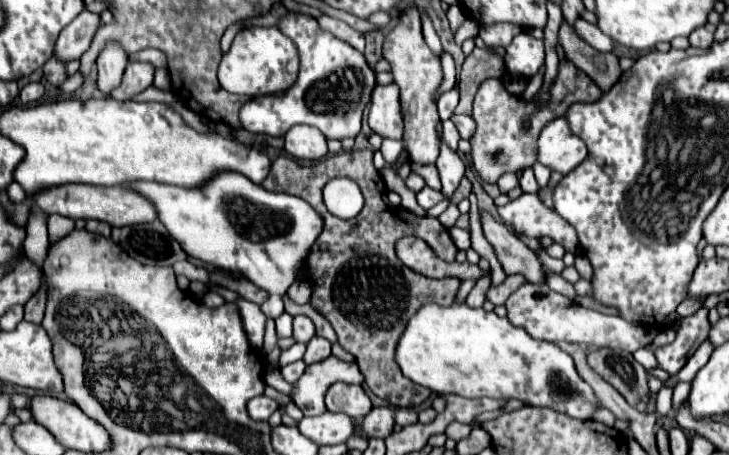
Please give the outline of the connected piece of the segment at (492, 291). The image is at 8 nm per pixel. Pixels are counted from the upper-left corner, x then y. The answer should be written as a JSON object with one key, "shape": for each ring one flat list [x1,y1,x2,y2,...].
{"shape":[[507,276,507,280,499,286,499,288,489,288,489,292,487,292,487,300,491,300,493,304,505,304,507,302,507,298,509,298,509,294,513,294,513,290,517,290,517,286,521,286,521,284,525,284,525,278,521,278,521,276]]}

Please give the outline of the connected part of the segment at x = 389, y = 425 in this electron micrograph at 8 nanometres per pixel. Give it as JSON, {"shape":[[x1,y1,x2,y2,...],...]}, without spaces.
{"shape":[[373,408,365,418,363,418,363,430,367,432,369,438,387,438,393,432,395,418,393,408]]}

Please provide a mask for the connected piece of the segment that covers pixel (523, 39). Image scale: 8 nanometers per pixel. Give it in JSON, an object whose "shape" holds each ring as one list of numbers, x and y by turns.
{"shape":[[521,32,507,46,505,68,513,74,531,78,543,66,543,42,533,38,529,32]]}

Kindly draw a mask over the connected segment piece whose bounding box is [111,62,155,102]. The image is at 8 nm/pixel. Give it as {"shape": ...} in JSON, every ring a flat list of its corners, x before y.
{"shape":[[131,62,125,68,123,74,123,82,117,90,113,90,115,100,133,100,133,96,137,96,139,92,143,92,145,88,149,88,153,84,153,66,149,62]]}

